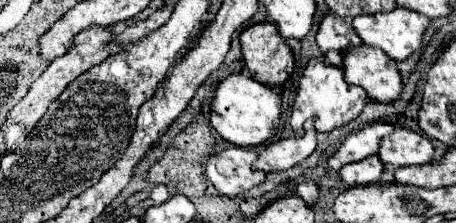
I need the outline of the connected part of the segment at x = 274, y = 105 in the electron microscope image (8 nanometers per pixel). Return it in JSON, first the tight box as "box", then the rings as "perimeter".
{"box":[210,75,280,147],"perimeter":[[[228,75],[218,83],[218,89],[210,103],[210,125],[228,143],[240,147],[254,147],[266,143],[280,123],[280,95],[258,83],[248,75]]]}

